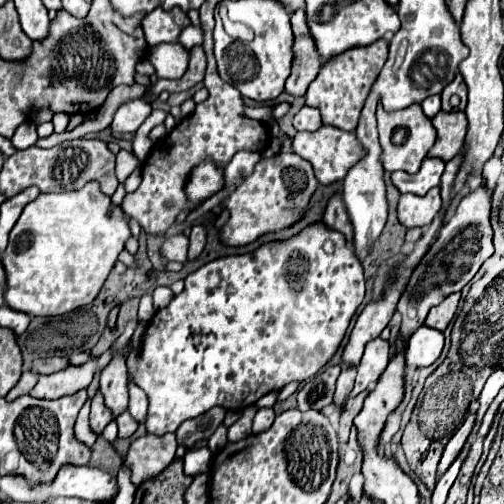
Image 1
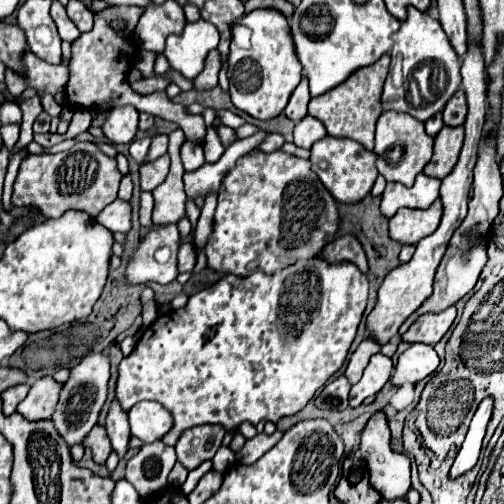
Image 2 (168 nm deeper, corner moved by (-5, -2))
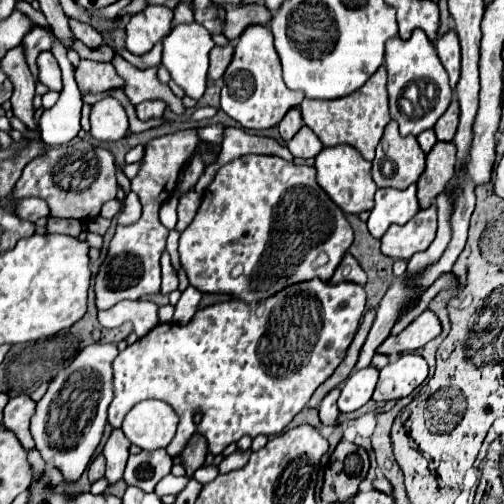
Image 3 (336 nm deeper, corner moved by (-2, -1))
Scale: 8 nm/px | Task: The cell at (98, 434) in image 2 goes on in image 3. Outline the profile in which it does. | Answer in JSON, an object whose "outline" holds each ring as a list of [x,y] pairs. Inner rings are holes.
{"outline":[[[97,454],[97,456],[93,458],[93,462],[89,464],[87,474],[89,474],[89,482],[91,482],[91,484],[105,474],[105,458],[103,458],[103,454]]]}

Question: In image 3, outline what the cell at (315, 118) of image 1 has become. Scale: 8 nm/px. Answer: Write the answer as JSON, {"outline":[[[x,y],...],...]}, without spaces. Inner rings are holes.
{"outline":[[[303,126],[289,142],[287,142],[287,148],[291,150],[293,156],[297,158],[313,158],[321,152],[323,144],[321,140],[317,138],[317,134],[313,134],[313,130],[309,130],[307,126]]]}

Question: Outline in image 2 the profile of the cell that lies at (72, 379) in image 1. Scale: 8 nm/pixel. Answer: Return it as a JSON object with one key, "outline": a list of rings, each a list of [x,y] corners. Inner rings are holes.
{"outline":[[[42,377],[38,379],[26,399],[18,405],[18,413],[26,417],[28,421],[42,421],[52,415],[52,405],[56,405],[56,399],[60,395],[60,383],[56,383],[52,377]]]}

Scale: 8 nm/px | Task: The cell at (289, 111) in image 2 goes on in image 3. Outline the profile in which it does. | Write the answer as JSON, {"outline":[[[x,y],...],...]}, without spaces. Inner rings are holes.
{"outline":[[[293,108],[293,110],[289,110],[289,114],[285,114],[285,118],[279,122],[279,132],[281,132],[283,140],[291,140],[301,126],[303,126],[301,112],[299,112],[299,108]]]}

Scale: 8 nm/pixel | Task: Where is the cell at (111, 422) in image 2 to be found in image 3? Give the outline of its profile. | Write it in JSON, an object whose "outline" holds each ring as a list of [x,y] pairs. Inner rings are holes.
{"outline":[[[121,428],[111,432],[111,436],[109,436],[109,440],[103,448],[103,456],[107,460],[105,478],[109,480],[109,484],[113,484],[123,476],[125,462],[127,462],[127,456],[129,456],[129,440],[125,438]]]}

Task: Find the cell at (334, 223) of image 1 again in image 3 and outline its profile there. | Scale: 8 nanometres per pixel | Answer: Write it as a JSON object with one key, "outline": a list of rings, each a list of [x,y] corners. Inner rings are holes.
{"outline":[[[345,254],[341,264],[337,266],[335,274],[331,276],[331,284],[337,284],[337,282],[343,282],[343,280],[349,280],[349,282],[357,282],[357,284],[365,284],[367,276],[363,272],[363,268],[359,266],[359,262],[351,256],[351,254]]]}

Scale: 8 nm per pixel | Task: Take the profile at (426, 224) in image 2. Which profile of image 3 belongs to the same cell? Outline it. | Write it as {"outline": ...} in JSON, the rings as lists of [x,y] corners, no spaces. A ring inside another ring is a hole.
{"outline":[[[431,204],[429,208],[415,214],[403,226],[389,226],[385,236],[381,238],[381,252],[391,258],[409,260],[415,252],[427,250],[433,242],[437,232],[437,206]]]}

